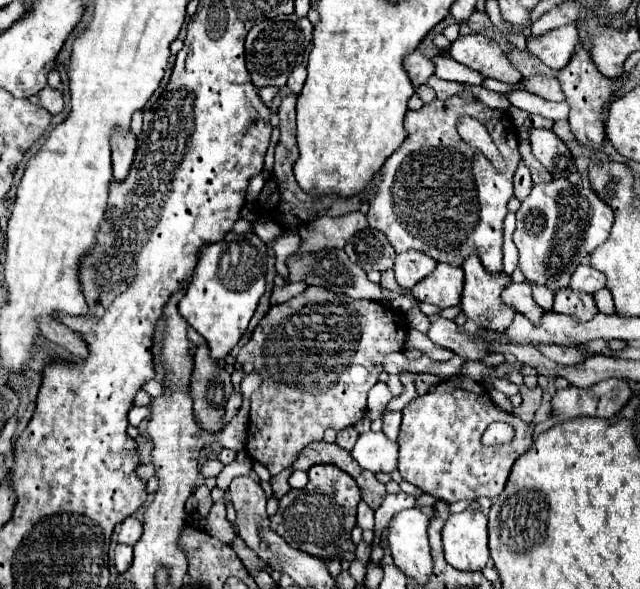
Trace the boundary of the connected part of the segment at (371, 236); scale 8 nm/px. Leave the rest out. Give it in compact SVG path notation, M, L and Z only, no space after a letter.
M366 227L352 235L344 247L348 257L360 265L364 271L388 271L394 265L394 247L388 243L388 237L382 231Z

